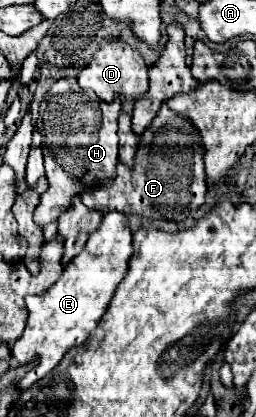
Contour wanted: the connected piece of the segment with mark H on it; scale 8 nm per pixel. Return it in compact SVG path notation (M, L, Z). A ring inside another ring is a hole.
M60 78L46 92L40 104L36 128L42 136L44 166L50 186L42 194L40 204L34 210L34 222L38 226L58 222L60 216L70 210L72 198L76 194L82 194L96 184L116 178L118 114L120 98L116 98L116 102L112 104L100 102L100 98L92 94L92 90L82 90L76 78Z

